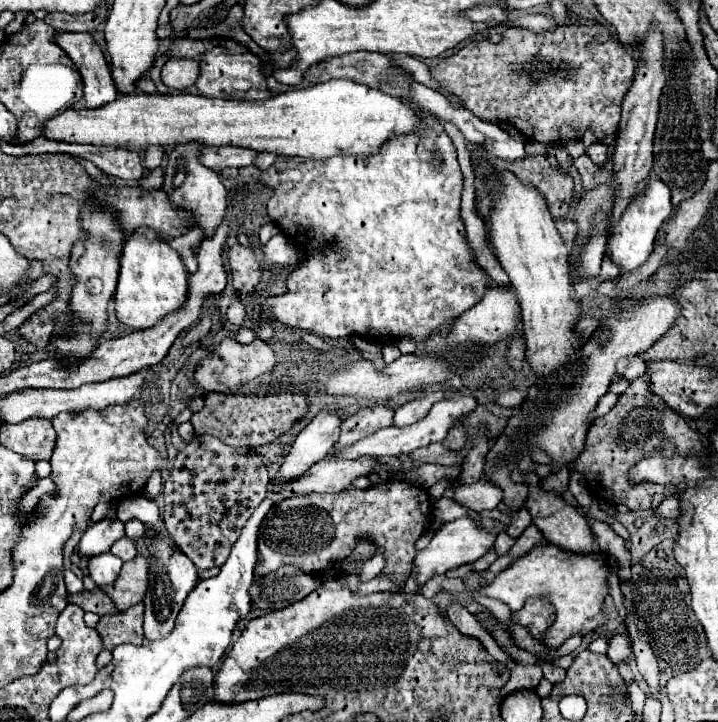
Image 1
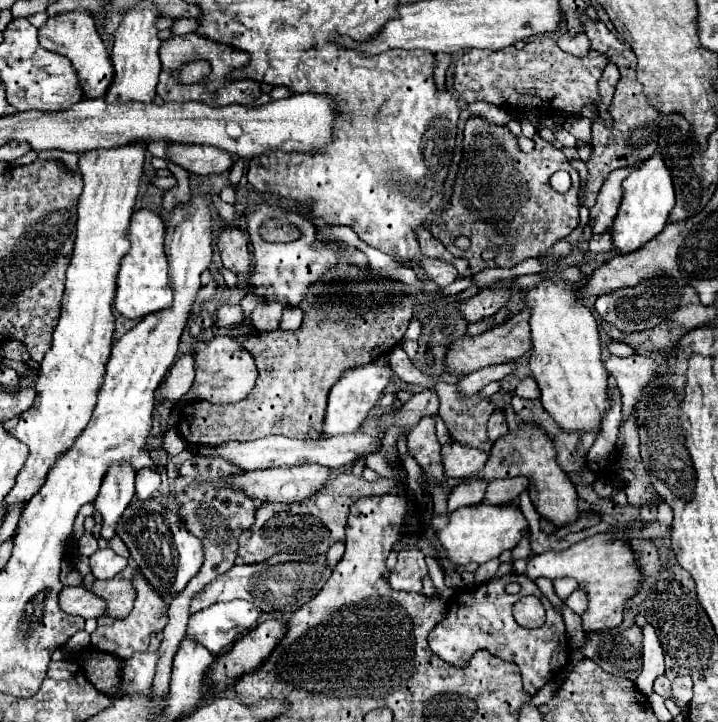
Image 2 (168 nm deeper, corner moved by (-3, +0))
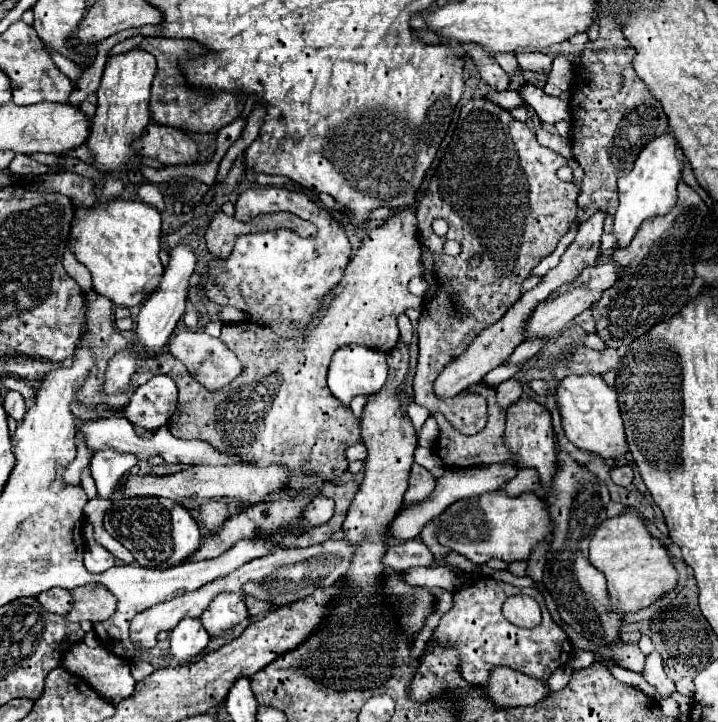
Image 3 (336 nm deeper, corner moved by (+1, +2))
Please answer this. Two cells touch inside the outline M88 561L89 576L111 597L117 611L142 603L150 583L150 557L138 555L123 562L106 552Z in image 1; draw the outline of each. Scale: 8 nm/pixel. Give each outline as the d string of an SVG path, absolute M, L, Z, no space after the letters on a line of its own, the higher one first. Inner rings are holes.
M112 552L99 554L88 561L89 576L97 583L97 587L101 587L101 589L110 587L115 580L118 580L121 567L124 564L121 558L115 556Z
M138 555L124 562L118 580L104 587L117 611L124 611L134 604L142 603L150 583L150 557Z

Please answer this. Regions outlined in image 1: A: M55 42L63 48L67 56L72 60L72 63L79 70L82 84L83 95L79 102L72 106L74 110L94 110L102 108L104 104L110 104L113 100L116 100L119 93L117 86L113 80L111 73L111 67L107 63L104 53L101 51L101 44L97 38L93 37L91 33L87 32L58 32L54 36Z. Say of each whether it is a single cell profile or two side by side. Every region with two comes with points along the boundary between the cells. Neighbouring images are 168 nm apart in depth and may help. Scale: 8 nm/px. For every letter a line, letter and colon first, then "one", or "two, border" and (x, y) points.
A: one

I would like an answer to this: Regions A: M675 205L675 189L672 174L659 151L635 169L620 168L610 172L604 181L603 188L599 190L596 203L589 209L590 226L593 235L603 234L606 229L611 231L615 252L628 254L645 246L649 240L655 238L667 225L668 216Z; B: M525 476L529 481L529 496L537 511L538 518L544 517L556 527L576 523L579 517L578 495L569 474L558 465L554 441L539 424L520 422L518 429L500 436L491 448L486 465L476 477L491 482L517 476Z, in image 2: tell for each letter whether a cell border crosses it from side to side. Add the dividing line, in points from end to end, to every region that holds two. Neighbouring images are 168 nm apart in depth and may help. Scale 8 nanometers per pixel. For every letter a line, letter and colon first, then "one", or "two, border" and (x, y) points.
A: two, border (633, 169), (622, 181), (621, 200), (610, 229)
B: one

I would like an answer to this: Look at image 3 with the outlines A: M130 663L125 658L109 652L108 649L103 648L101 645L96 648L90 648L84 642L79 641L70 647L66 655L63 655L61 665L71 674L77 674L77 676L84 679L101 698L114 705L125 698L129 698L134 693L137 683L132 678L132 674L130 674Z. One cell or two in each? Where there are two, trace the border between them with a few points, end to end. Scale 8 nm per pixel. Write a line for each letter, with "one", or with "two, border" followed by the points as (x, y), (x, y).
A: one

